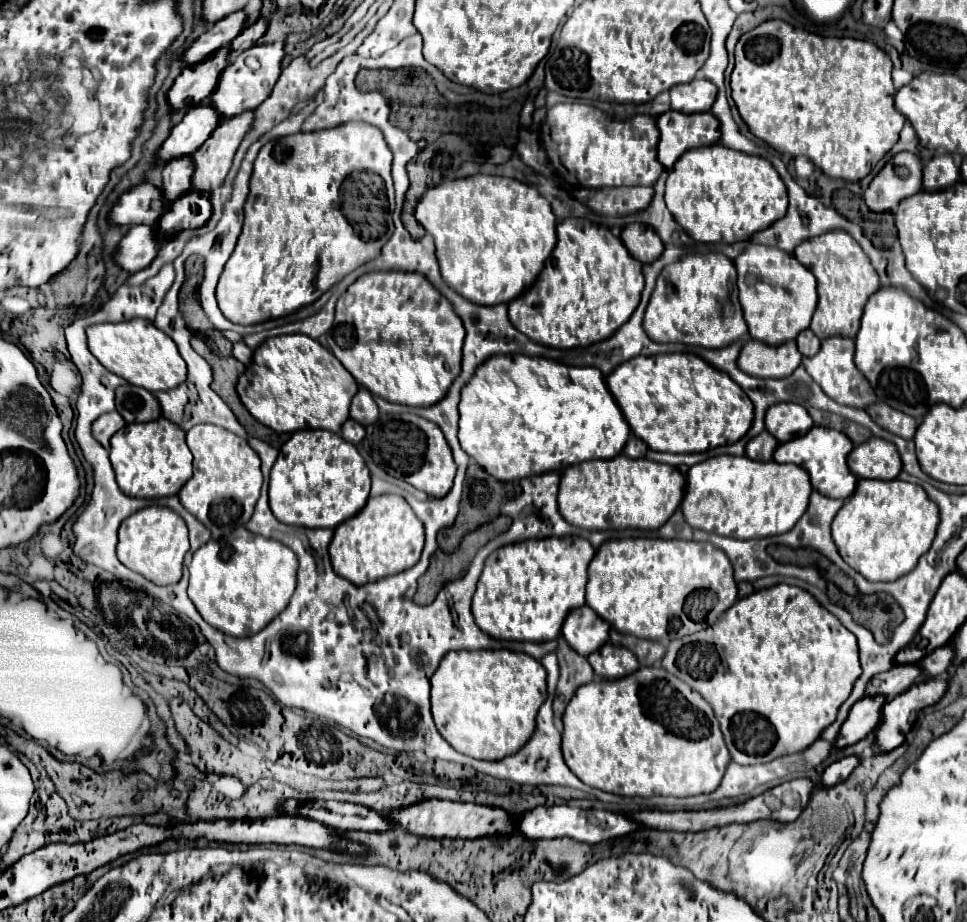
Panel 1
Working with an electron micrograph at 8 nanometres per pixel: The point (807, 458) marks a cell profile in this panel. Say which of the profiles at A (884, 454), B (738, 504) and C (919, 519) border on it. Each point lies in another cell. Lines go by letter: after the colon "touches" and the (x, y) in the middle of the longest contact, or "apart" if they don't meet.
A: touches (847, 464)
B: touches (801, 467)
C: touches (854, 491)

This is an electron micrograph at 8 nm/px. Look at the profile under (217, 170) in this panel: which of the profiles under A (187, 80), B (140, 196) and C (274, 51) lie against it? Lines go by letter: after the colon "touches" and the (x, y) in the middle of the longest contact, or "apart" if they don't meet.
A: apart
B: apart
C: touches (239, 113)

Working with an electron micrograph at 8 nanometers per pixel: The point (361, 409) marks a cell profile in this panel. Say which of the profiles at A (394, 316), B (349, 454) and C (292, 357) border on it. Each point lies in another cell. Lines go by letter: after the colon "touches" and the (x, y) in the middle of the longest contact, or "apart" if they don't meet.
A: touches (369, 391)
B: apart
C: touches (350, 403)

